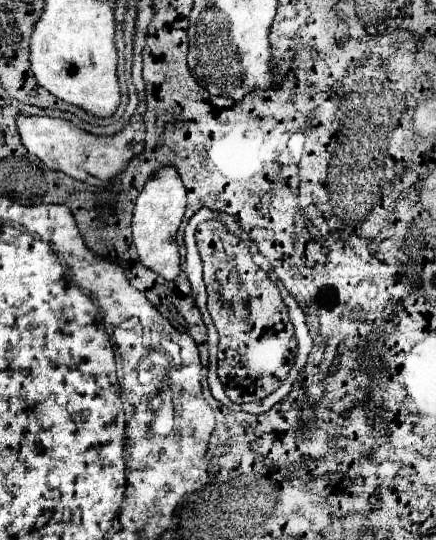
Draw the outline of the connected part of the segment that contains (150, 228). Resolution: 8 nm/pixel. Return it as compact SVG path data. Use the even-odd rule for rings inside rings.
M162 167L150 181L144 185L142 193L138 195L134 217L132 217L132 231L134 231L134 245L138 251L138 261L152 269L154 273L162 275L166 281L174 281L180 275L180 255L176 245L176 233L186 209L186 189L180 181L180 175L174 167Z

